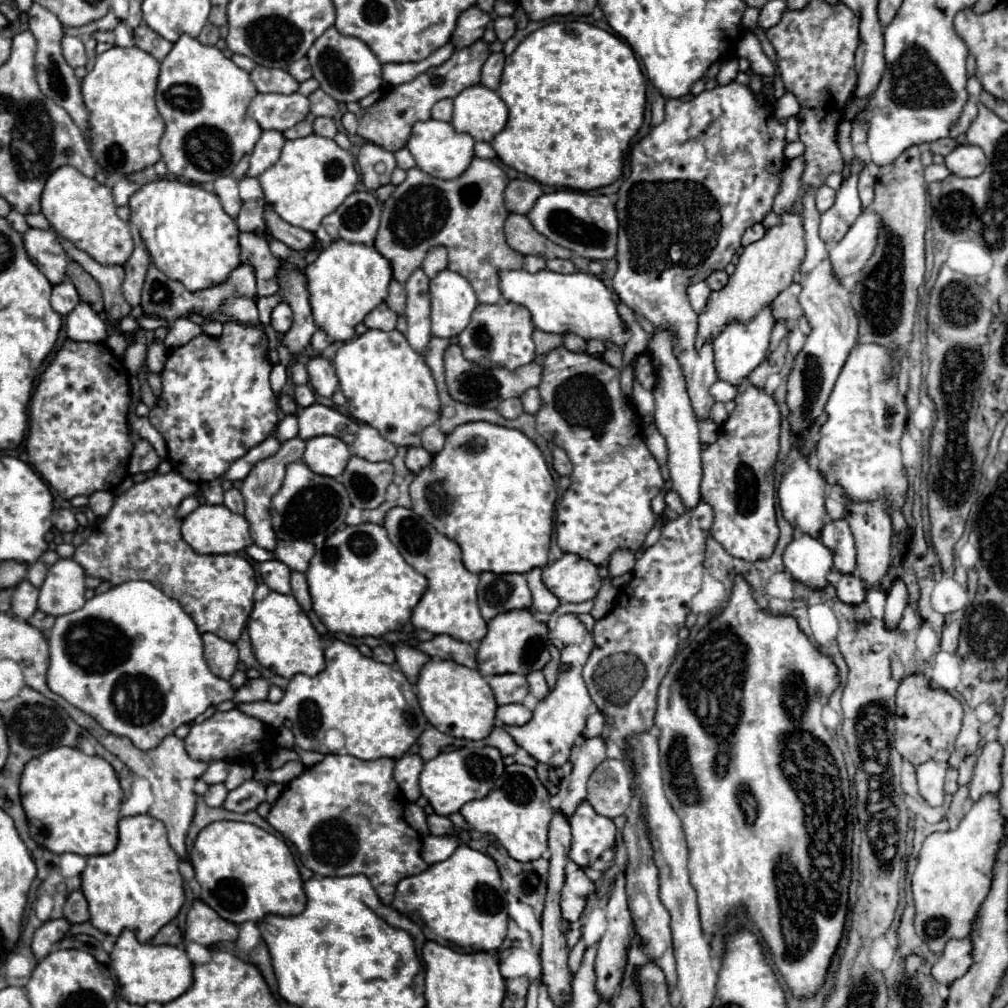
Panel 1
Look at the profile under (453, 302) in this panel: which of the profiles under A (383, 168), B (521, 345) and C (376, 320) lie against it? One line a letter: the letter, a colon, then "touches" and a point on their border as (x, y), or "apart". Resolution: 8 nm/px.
A: apart
B: touches (468, 321)
C: apart

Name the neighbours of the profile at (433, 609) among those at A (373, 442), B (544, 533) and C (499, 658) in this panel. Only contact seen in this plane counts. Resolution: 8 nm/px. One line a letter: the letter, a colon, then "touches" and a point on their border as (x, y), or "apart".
A: apart
B: touches (448, 538)
C: touches (484, 635)

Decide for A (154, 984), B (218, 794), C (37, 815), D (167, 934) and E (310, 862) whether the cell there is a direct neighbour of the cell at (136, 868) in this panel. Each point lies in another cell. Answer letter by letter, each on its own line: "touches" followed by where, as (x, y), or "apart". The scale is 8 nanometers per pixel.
A: touches (134, 934)
B: apart
C: touches (116, 845)
D: touches (160, 929)
E: apart

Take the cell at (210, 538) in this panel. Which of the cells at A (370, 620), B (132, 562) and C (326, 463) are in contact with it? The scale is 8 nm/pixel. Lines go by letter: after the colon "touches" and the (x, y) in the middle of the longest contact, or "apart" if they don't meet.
A: apart
B: touches (199, 552)
C: apart

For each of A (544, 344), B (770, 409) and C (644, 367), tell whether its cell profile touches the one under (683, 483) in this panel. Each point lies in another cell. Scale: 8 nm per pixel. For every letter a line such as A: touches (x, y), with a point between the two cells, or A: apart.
A: apart
B: touches (701, 471)
C: touches (655, 369)

